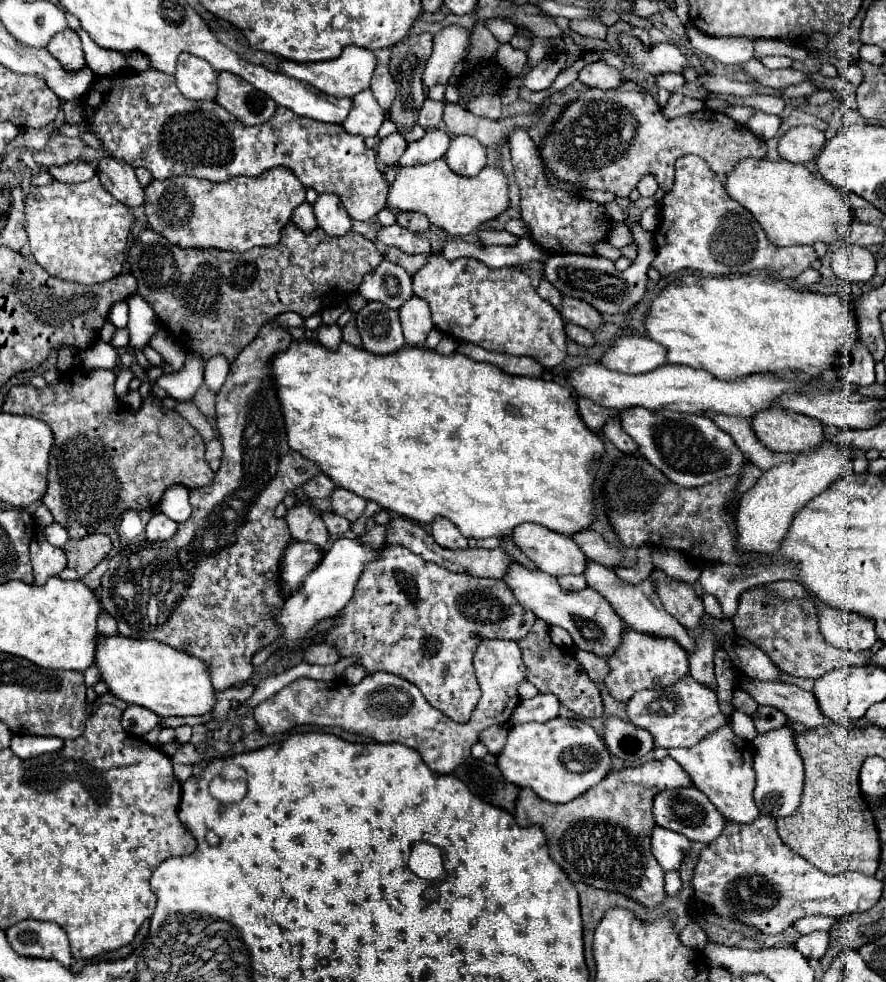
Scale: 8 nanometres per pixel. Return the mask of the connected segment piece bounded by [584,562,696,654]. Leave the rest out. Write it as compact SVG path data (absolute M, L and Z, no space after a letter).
M588 562L588 568L586 568L584 576L586 576L588 586L598 588L598 592L602 592L606 596L606 600L610 600L610 604L620 614L620 618L630 628L634 628L636 632L650 634L650 636L656 636L656 638L672 638L690 654L696 650L696 642L694 642L694 638L688 636L686 628L678 620L674 620L666 610L662 610L662 604L660 604L660 598L656 594L656 586L654 586L652 578L646 578L638 584L628 584L628 582L622 582L614 574L614 570L610 570L606 566L600 566L600 564L594 564L594 562Z

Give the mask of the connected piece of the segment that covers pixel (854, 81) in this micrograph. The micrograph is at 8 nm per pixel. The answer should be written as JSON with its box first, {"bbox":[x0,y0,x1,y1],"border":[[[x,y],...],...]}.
{"bbox":[842,64,864,86],"border":[[[850,64],[848,68],[842,70],[842,78],[846,78],[852,86],[860,86],[860,82],[864,80],[864,72],[856,64]]]}

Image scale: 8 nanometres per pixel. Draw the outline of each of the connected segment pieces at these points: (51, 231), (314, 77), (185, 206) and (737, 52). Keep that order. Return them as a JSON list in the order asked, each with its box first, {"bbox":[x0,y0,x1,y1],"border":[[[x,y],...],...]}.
[{"bbox":[24,176,132,284],"border":[[[96,176],[80,184],[52,180],[48,186],[32,188],[26,196],[24,228],[32,258],[50,276],[62,280],[96,284],[118,276],[126,258],[132,226],[132,210],[104,190]]]},{"bbox":[280,46,376,98],"border":[[[346,46],[340,54],[340,58],[334,58],[330,62],[290,62],[290,60],[282,60],[280,62],[280,72],[286,76],[292,76],[296,80],[308,82],[310,86],[314,86],[316,90],[328,94],[328,96],[336,96],[336,98],[352,98],[358,92],[366,90],[370,86],[370,78],[374,74],[376,68],[376,58],[370,50],[360,48],[360,46]]]},{"bbox":[144,168,306,252],"border":[[[274,168],[256,178],[240,176],[220,184],[176,176],[164,182],[154,180],[144,192],[148,224],[170,244],[190,250],[218,248],[228,252],[246,252],[254,246],[276,246],[292,212],[306,200],[306,188],[288,168]]]},{"bbox":[686,24,754,64],"border":[[[686,24],[686,34],[690,44],[706,54],[712,60],[718,60],[722,64],[744,64],[752,60],[754,56],[754,40],[742,40],[742,38],[712,38],[704,32],[698,32],[692,24]]]}]

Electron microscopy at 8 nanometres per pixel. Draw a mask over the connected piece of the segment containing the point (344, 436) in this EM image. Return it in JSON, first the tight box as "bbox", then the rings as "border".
{"bbox":[272,340,606,540],"border":[[[308,340],[300,342],[300,346],[298,342],[292,342],[292,346],[286,352],[274,358],[272,370],[274,370],[274,378],[278,386],[280,404],[284,410],[290,448],[300,452],[308,460],[316,460],[322,472],[332,476],[332,480],[338,486],[366,500],[372,500],[390,512],[398,512],[400,516],[420,522],[420,524],[432,524],[436,516],[444,516],[450,522],[454,522],[466,538],[476,538],[476,540],[490,538],[490,536],[510,538],[514,528],[522,522],[538,522],[546,528],[552,528],[554,532],[570,536],[570,534],[586,530],[594,520],[595,478],[590,468],[596,458],[606,454],[606,448],[600,436],[594,434],[584,424],[584,420],[580,420],[578,404],[570,388],[566,386],[560,386],[556,382],[546,382],[542,378],[510,376],[492,364],[470,360],[458,352],[450,356],[442,356],[428,348],[404,346],[390,356],[374,356],[366,352],[364,348],[354,348],[346,342],[340,344],[338,352],[330,352],[322,348],[320,344],[314,344]]]}

